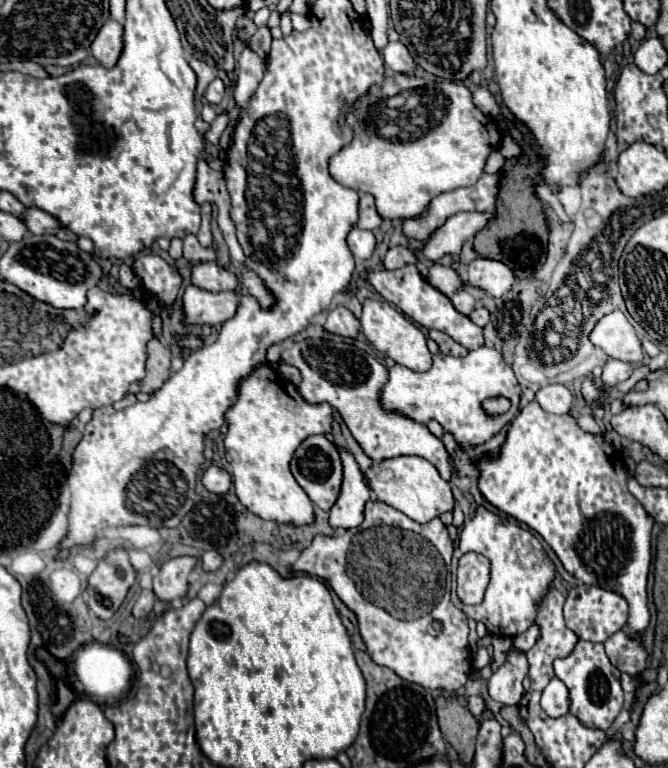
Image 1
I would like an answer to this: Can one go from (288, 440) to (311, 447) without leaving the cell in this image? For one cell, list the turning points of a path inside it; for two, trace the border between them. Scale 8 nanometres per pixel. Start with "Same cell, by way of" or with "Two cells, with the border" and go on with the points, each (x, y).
Two cells, with the border (315, 508), (307, 493), (295, 481), (295, 477), (291, 473), (290, 464), (295, 451), (307, 437), (318, 434), (325, 435)

